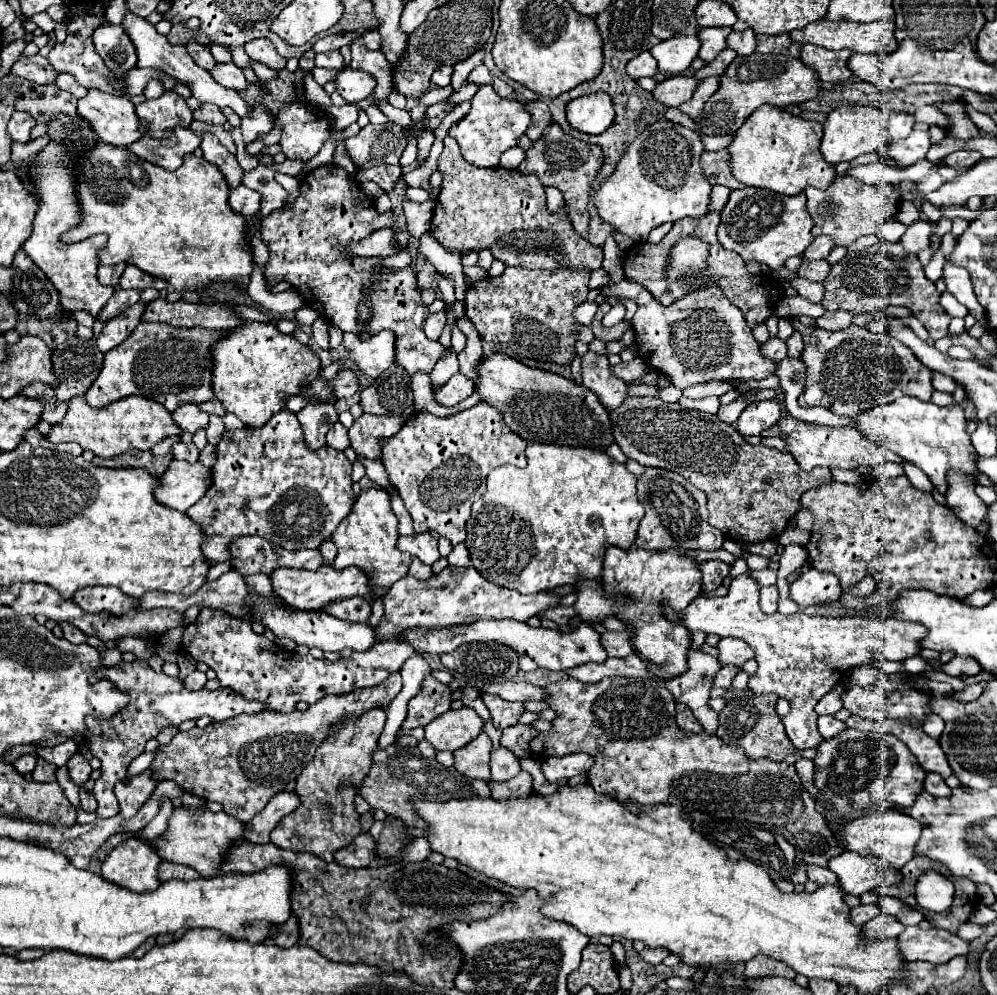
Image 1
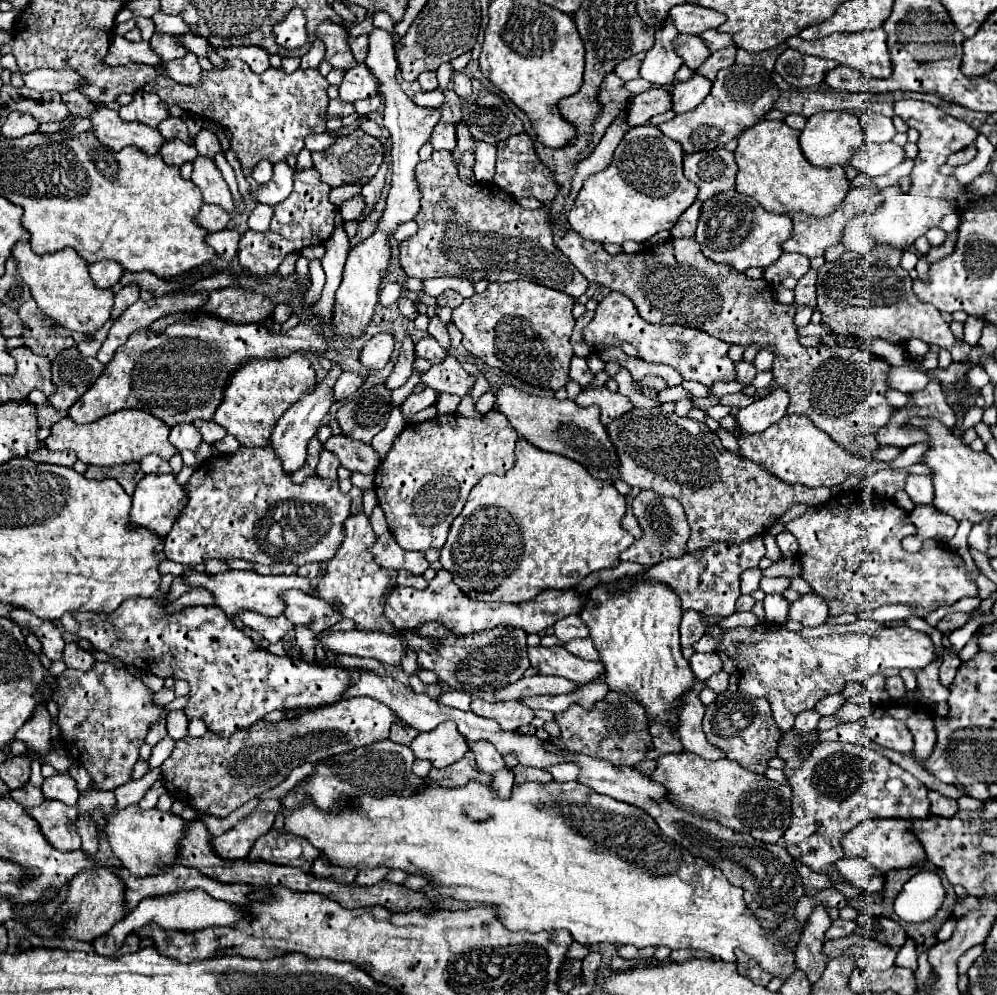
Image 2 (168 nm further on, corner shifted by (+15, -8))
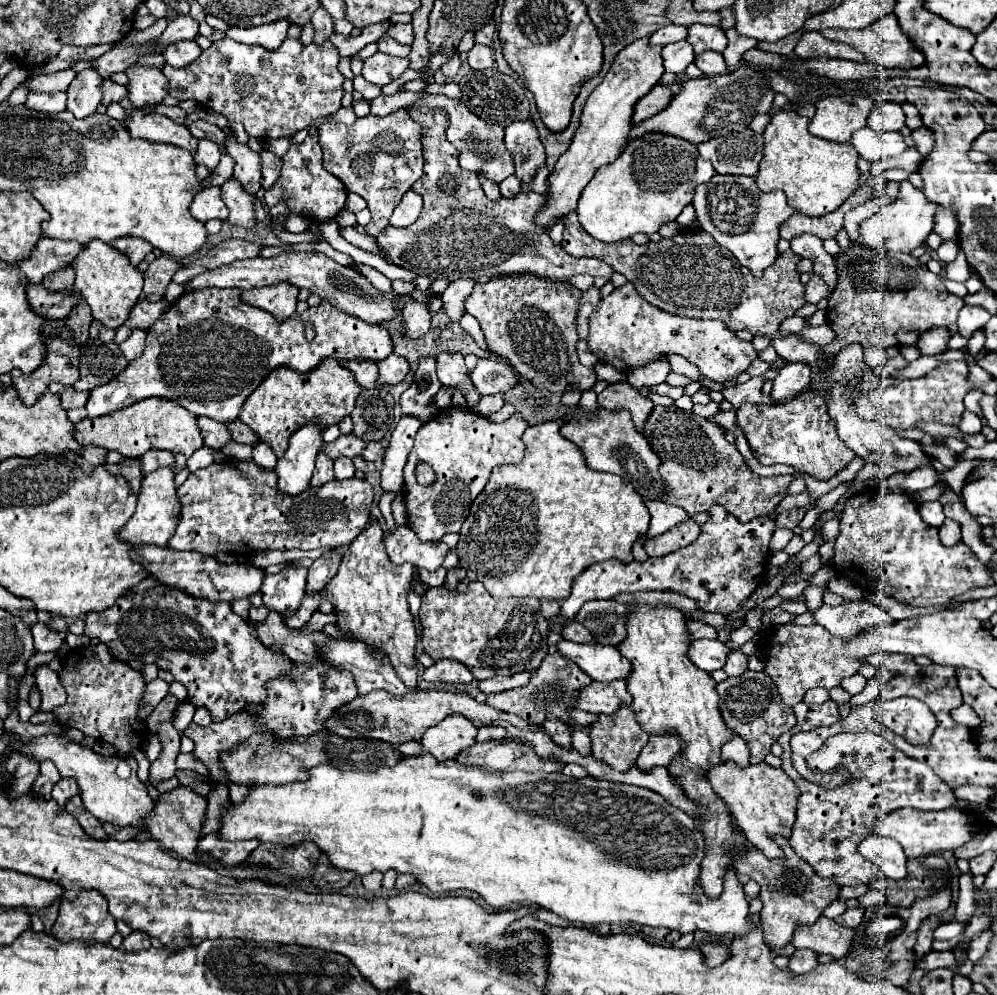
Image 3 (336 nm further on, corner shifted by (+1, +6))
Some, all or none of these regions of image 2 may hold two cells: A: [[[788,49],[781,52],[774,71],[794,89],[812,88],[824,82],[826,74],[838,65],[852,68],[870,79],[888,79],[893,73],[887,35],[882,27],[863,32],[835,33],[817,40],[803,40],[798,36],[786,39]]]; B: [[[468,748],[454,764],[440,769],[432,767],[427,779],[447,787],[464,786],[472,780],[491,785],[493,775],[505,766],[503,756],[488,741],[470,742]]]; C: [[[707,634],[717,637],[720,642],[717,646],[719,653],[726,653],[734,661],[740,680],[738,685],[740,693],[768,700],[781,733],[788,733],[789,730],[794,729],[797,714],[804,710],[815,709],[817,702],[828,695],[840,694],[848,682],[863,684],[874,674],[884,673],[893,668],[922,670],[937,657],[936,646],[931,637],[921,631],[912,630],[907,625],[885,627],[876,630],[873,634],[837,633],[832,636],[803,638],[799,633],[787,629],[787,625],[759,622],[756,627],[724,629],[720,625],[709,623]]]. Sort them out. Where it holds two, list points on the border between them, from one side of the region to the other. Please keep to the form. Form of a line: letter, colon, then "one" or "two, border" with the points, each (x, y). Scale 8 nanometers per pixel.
A: two, border (788, 47), (809, 55), (834, 59), (839, 64)
B: two, border (469, 751), (474, 756), (475, 764), (482, 771), (492, 775)
C: one

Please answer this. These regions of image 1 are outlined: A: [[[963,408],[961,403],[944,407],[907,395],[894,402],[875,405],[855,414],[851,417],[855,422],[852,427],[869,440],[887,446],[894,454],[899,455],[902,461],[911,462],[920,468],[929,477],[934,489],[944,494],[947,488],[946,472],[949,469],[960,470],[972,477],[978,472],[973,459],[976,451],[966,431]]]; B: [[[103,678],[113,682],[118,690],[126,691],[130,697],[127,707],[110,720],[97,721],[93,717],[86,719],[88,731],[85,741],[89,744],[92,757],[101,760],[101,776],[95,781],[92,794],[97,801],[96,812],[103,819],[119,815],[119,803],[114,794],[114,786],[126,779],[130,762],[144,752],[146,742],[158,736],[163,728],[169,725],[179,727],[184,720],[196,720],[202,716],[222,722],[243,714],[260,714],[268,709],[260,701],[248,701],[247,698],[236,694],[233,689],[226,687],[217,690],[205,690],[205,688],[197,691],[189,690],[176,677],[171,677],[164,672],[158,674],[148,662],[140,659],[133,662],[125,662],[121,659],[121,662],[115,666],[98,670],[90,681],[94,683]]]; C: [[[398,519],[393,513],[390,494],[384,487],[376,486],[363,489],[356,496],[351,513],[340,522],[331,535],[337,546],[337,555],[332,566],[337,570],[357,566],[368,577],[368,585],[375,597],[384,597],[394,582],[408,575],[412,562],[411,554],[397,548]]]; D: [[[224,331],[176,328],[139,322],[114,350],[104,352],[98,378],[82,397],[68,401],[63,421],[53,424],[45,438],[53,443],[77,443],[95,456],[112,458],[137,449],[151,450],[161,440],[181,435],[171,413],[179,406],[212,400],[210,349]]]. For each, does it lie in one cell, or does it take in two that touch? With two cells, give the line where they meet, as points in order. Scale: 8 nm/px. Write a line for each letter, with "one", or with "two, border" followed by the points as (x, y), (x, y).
A: one
B: one
C: one
D: two, border (83, 395), (86, 403), (96, 408), (131, 394), (142, 395), (158, 401), (171, 412)

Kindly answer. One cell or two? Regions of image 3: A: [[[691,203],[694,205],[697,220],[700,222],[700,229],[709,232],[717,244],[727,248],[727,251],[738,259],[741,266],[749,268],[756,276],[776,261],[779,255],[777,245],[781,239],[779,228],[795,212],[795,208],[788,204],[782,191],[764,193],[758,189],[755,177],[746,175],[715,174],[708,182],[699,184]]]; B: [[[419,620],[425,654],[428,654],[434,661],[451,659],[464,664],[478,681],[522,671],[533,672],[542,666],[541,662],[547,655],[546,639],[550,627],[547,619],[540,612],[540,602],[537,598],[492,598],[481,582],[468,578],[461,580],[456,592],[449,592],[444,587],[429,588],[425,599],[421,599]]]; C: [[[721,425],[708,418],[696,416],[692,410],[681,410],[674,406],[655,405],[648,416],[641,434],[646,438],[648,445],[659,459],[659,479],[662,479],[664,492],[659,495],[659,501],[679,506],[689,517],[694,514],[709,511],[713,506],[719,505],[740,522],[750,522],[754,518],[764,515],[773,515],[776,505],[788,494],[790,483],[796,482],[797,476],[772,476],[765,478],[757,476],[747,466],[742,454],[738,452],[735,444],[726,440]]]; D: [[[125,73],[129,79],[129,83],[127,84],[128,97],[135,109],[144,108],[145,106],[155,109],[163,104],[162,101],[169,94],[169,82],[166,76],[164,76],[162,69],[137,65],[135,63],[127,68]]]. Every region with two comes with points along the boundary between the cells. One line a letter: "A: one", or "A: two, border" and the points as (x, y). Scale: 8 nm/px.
A: one
B: one
C: one
D: one

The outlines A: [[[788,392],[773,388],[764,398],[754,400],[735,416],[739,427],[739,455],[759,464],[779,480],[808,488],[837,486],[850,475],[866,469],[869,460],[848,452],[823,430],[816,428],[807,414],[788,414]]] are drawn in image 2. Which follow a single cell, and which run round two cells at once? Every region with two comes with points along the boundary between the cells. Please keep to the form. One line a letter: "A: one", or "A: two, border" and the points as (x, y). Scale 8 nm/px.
A: two, border (786, 412), (762, 431), (745, 432), (739, 429)

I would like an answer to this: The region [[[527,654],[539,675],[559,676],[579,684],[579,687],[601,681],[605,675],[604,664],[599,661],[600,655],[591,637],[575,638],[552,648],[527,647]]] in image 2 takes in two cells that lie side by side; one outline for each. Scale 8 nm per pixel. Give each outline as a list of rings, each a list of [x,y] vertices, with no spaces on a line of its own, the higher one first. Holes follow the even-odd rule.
[[[575,638],[563,645],[566,651],[576,655],[577,658],[587,661],[599,661],[600,655],[592,643],[592,638]]]
[[[563,645],[552,648],[527,647],[531,666],[537,668],[539,675],[559,676],[579,684],[579,687],[601,681],[605,675],[604,664],[600,661],[587,661],[564,649]]]

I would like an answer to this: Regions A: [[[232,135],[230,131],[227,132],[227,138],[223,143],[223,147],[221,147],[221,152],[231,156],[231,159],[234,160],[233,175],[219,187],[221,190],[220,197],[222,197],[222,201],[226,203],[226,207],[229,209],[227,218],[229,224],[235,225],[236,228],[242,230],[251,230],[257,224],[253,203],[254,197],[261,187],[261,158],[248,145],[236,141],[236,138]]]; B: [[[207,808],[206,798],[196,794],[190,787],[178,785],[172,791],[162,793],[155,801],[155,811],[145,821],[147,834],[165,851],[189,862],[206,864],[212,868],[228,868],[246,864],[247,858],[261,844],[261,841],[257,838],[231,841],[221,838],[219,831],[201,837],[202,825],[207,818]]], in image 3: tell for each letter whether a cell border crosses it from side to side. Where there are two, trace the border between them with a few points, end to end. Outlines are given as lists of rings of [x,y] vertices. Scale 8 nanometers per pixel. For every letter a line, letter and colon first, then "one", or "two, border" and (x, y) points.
A: two, border (233, 174), (243, 187), (254, 195)
B: two, border (201, 837), (197, 842), (197, 850), (199, 852), (208, 852), (229, 866)

